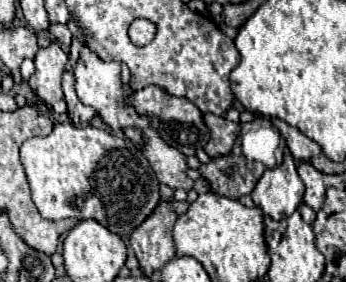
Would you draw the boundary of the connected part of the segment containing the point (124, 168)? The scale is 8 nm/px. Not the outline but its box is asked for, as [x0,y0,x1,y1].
[20,124,160,236]

